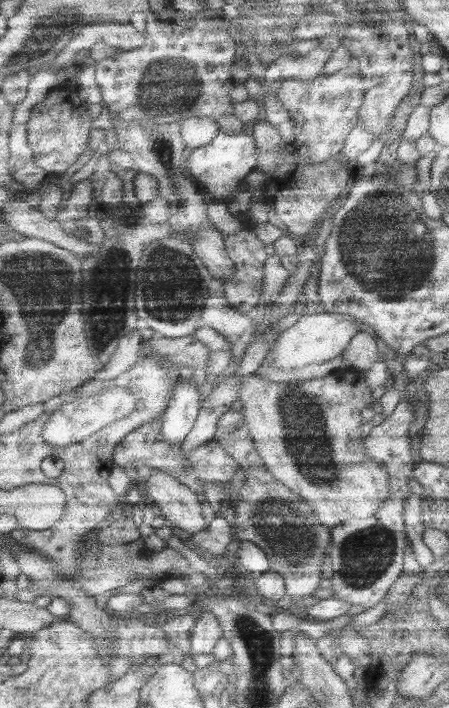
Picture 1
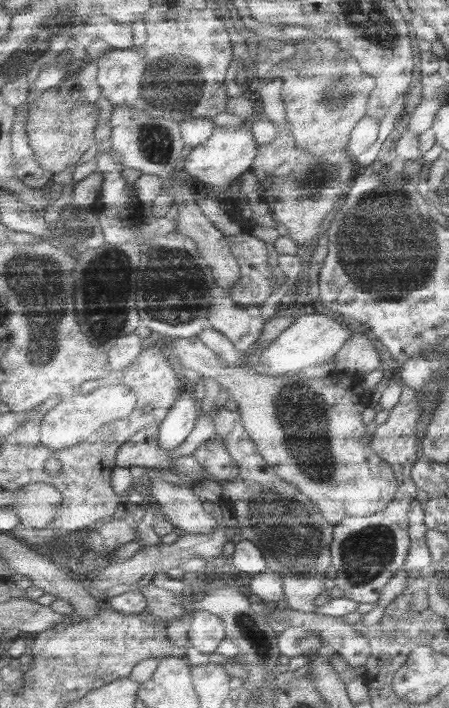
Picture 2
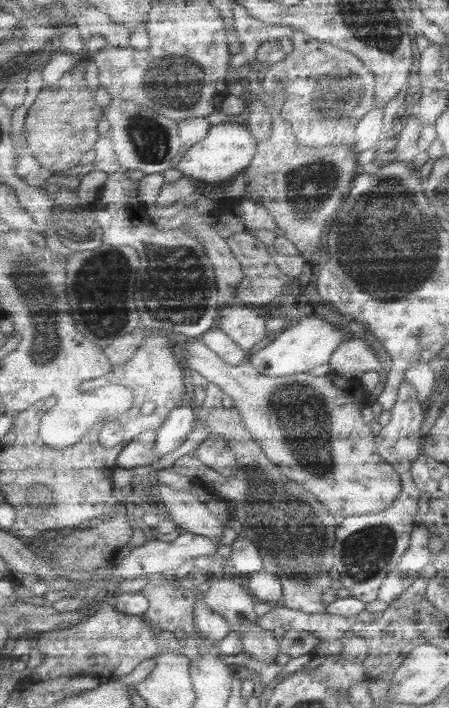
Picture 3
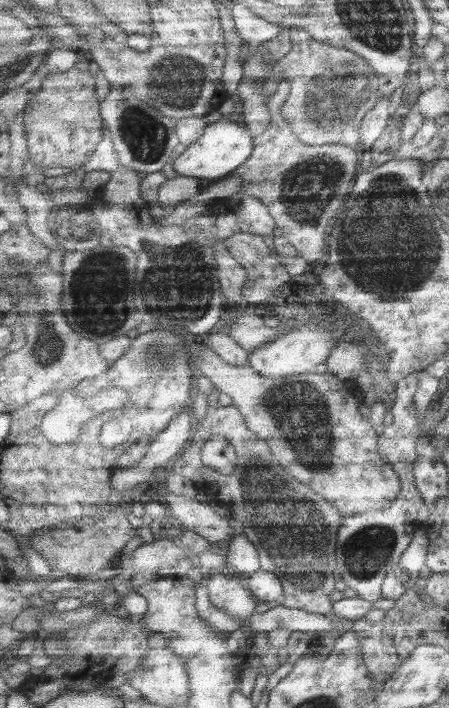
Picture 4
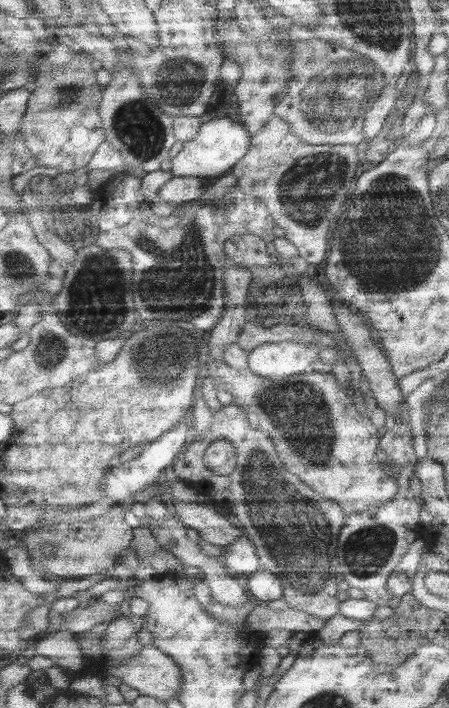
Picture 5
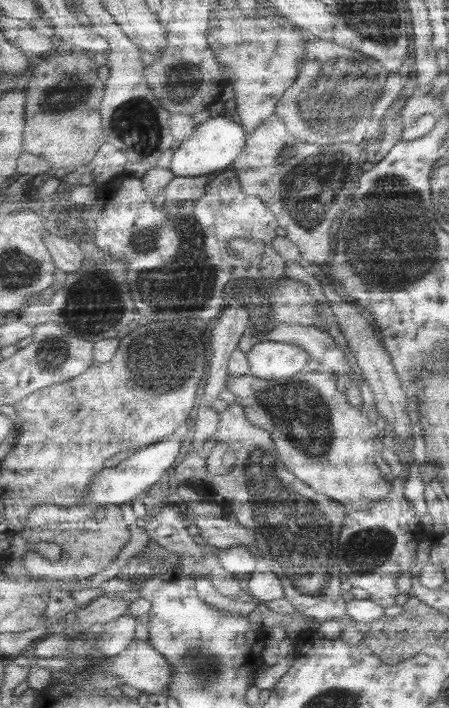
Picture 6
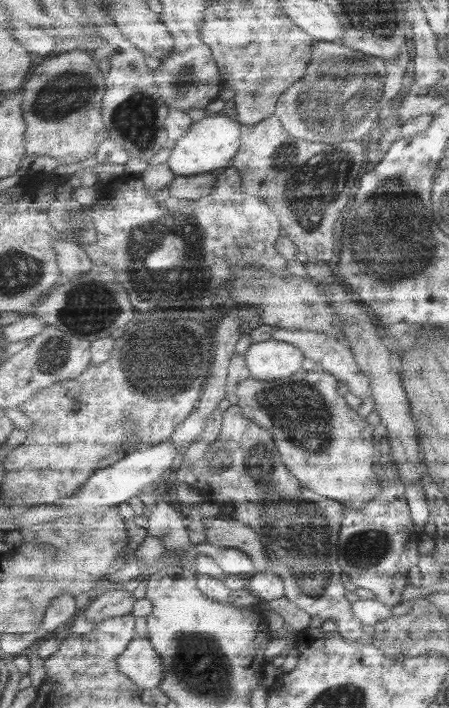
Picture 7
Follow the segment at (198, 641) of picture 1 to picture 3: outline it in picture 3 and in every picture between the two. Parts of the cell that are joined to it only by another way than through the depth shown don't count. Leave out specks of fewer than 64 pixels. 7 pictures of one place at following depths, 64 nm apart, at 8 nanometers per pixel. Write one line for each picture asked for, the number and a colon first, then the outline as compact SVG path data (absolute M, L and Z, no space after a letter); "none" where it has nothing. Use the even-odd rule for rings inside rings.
2: M205 610L193 612L191 616L191 644L199 654L215 654L217 646L227 638L227 630L225 630L225 620L221 620L215 614L209 614Z
3: M199 592L197 602L193 606L193 614L195 614L197 628L201 628L201 636L205 636L209 644L219 644L223 638L229 636L229 632L233 632L231 624L205 604L205 592L203 594Z

